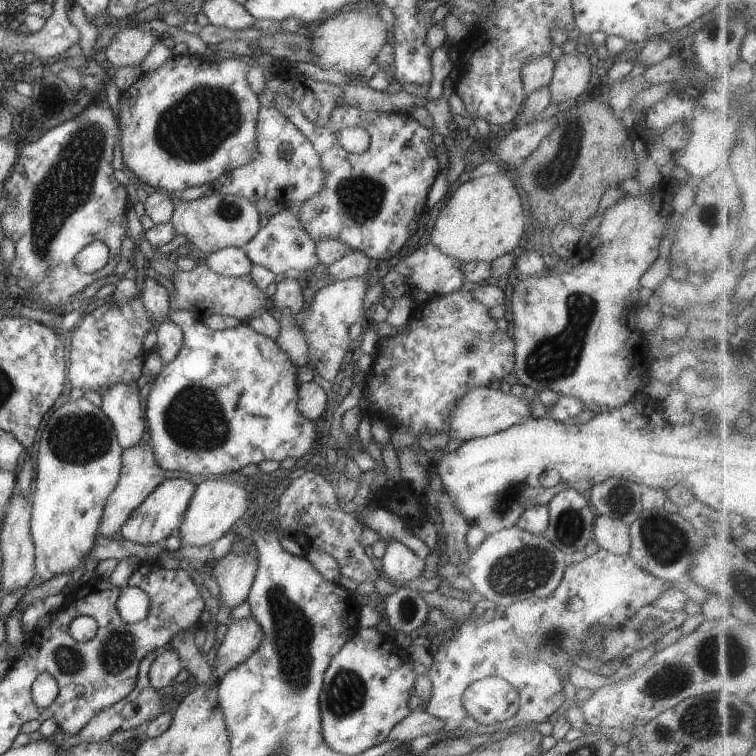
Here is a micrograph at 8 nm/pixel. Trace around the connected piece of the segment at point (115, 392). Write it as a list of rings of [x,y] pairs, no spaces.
[[[118,383],[102,397],[102,412],[110,419],[118,444],[124,450],[138,444],[147,430],[139,391],[137,384]]]

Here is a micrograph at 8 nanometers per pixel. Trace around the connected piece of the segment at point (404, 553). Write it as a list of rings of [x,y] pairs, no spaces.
[[[386,541],[386,544],[386,552],[381,558],[382,576],[400,586],[410,580],[420,579],[424,571],[425,560],[401,542]]]

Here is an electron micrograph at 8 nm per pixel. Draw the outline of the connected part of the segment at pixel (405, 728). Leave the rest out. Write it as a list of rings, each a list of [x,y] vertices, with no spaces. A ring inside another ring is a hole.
[[[424,704],[418,705],[415,710],[401,720],[392,730],[391,741],[409,742],[417,736],[437,733],[445,726],[445,720],[429,715]]]

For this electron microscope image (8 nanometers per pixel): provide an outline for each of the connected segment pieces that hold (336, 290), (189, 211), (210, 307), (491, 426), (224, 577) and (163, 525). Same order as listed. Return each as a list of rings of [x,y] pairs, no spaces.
[[[364,275],[328,282],[327,286],[320,288],[315,294],[310,312],[304,312],[299,317],[299,325],[305,334],[310,351],[308,366],[326,380],[334,382],[338,371],[344,368],[344,357],[352,344],[348,328],[355,322],[362,324],[370,322],[372,311],[364,309],[364,295],[368,287],[368,280]]]
[[[214,192],[211,196],[189,202],[176,200],[174,205],[171,225],[204,256],[224,247],[243,247],[260,228],[260,214],[254,202],[244,197]]]
[[[198,264],[190,271],[179,270],[177,273],[173,273],[170,280],[175,286],[175,291],[171,295],[169,294],[171,304],[179,309],[192,312],[197,321],[205,321],[211,314],[218,313],[237,317],[243,322],[258,314],[261,310],[266,309],[270,303],[271,290],[262,290],[259,286],[256,286],[250,274],[227,277],[210,270],[205,264]]]
[[[494,385],[474,387],[451,408],[448,433],[451,438],[459,438],[463,441],[496,434],[531,415],[525,397],[525,395],[522,397],[513,396],[512,393],[503,392]]]
[[[251,542],[251,550],[242,555],[228,553],[212,566],[220,592],[217,596],[224,608],[236,608],[247,600],[258,568],[257,549]]]
[[[170,478],[164,479],[148,496],[144,502],[134,510],[133,514],[127,518],[127,521],[120,527],[120,534],[130,542],[136,544],[154,544],[160,542],[170,535],[177,532],[184,513],[190,504],[190,499],[194,494],[196,485],[187,479]]]

